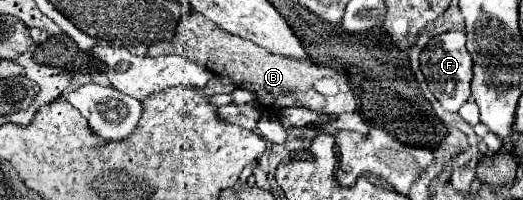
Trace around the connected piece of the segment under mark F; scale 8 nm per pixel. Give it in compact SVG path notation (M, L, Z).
M453 30L433 36L421 54L421 70L429 80L429 90L447 112L457 112L471 96L469 84L473 78L471 54L465 48L465 30Z

